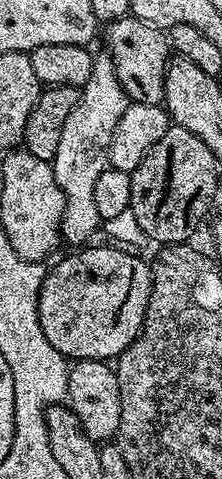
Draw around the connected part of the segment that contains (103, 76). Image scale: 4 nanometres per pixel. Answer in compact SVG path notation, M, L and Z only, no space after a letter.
M95 55L92 62L92 74L88 74L88 82L82 85L78 104L72 110L72 114L68 114L68 122L64 122L64 131L60 133L60 146L56 149L52 161L54 177L66 199L62 215L62 240L65 243L74 244L70 246L85 245L89 241L86 239L97 228L99 231L100 221L96 214L96 182L109 165L112 134L116 134L116 122L120 122L120 118L124 118L124 110L130 103L132 103L131 100L126 97L116 78L116 66L112 66L109 55Z

